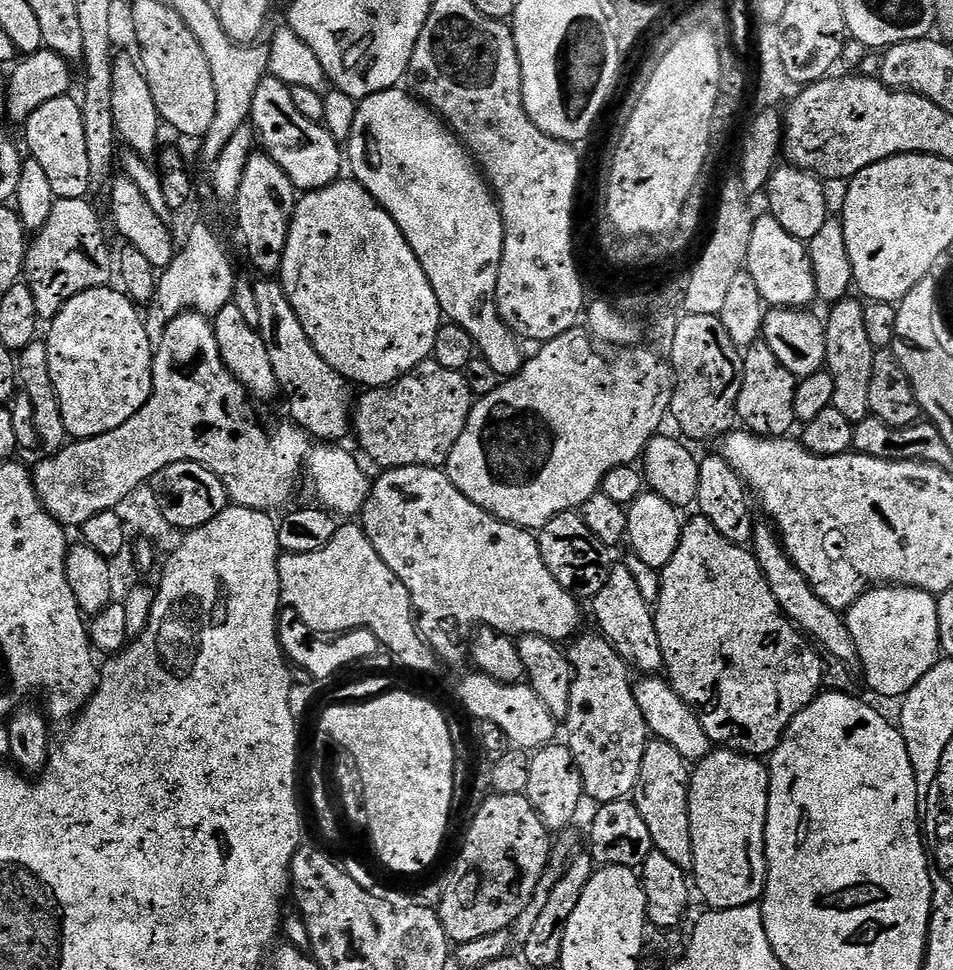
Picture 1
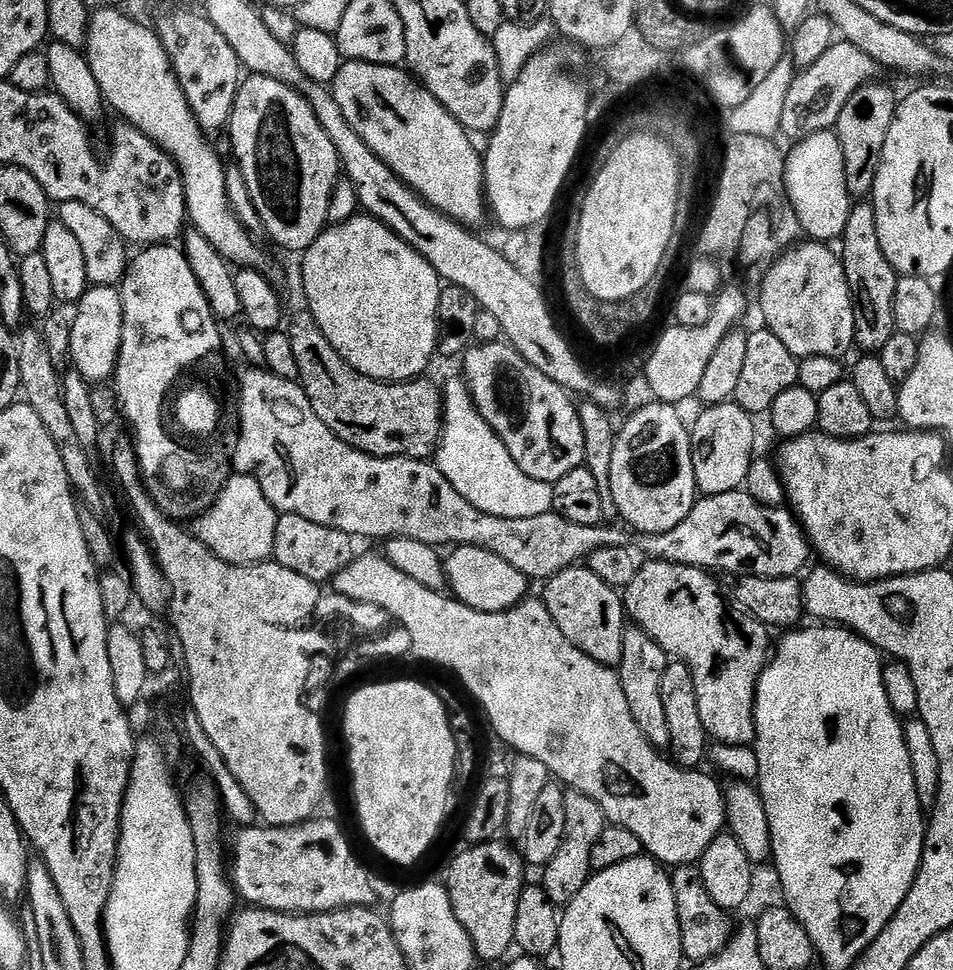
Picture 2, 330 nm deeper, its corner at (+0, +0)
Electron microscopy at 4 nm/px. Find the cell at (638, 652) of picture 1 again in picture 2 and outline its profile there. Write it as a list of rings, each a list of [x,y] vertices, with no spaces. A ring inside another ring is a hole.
[[[628,626],[624,629],[622,642],[622,658],[618,665],[618,675],[622,682],[622,690],[626,694],[626,702],[630,702],[630,714],[634,714],[634,722],[638,722],[638,730],[658,750],[668,748],[668,731],[666,718],[662,710],[662,670],[670,662],[670,657],[664,653],[662,646],[654,642],[642,629]]]

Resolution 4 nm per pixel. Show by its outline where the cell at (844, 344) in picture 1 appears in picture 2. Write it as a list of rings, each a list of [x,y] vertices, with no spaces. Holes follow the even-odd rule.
[[[870,202],[853,203],[850,218],[846,218],[846,230],[840,246],[838,255],[844,264],[854,306],[855,347],[861,348],[859,351],[864,354],[878,354],[897,332],[894,322],[894,290],[898,273],[890,266],[890,262],[886,262],[886,254],[882,254],[882,242],[878,242],[878,218]]]

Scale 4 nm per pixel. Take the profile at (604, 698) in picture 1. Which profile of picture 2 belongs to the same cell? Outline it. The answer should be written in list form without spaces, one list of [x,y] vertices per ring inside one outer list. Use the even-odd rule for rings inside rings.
[[[586,566],[562,570],[543,585],[542,599],[546,610],[558,624],[558,630],[594,662],[615,669],[622,658],[622,642],[626,627],[626,613],[621,593],[602,582]]]

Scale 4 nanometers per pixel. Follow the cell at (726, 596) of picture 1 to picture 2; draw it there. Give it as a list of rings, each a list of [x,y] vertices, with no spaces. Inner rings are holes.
[[[648,560],[641,563],[634,574],[634,582],[630,582],[628,587],[623,589],[622,599],[624,601],[624,611],[630,617],[631,623],[635,627],[642,629],[650,638],[654,638],[654,642],[658,642],[658,646],[662,646],[662,650],[673,661],[685,664],[690,670],[690,674],[694,678],[694,690],[698,698],[698,714],[702,714],[702,726],[708,732],[709,737],[716,744],[729,744],[735,748],[746,748],[755,745],[756,742],[756,687],[760,681],[760,675],[764,673],[764,668],[770,659],[770,644],[768,648],[769,629],[763,624],[757,622],[753,616],[748,616],[745,612],[738,612],[731,607],[726,599],[725,593],[722,591],[721,585],[716,584],[717,577],[709,574],[702,568],[691,568],[690,566],[682,566],[674,562],[666,562],[665,560]]]

